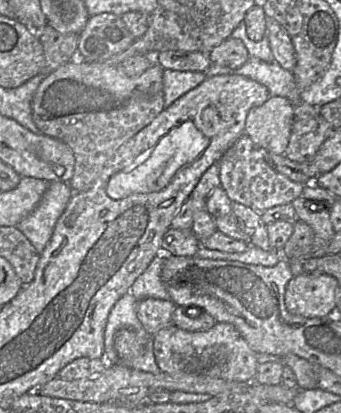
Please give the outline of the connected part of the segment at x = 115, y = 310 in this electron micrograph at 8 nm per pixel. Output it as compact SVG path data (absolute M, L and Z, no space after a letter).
M131 292L122 296L111 309L104 333L104 359L109 364L120 364L114 348L114 337L122 328L132 328L137 331L144 329L137 317L137 300Z

